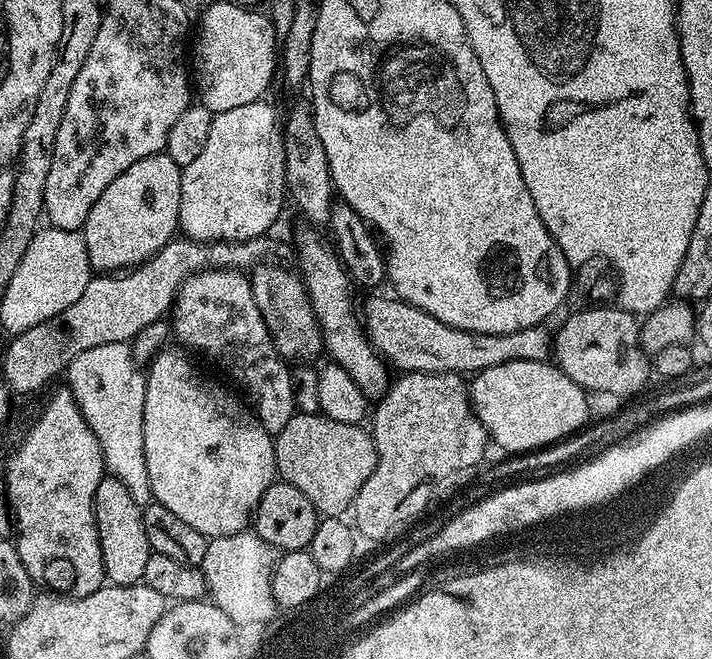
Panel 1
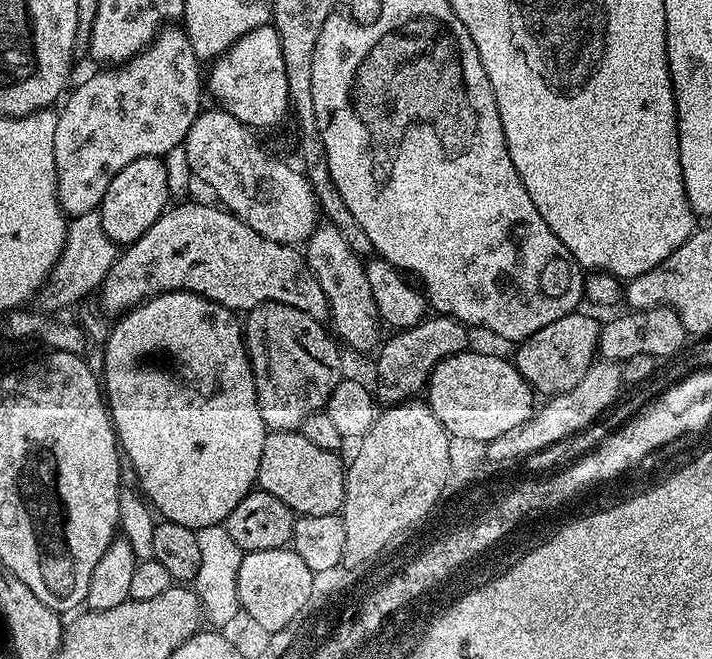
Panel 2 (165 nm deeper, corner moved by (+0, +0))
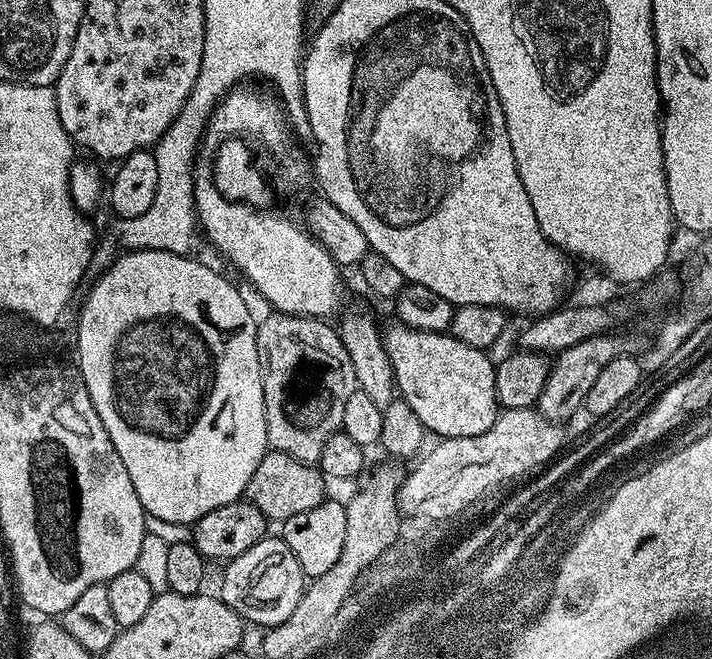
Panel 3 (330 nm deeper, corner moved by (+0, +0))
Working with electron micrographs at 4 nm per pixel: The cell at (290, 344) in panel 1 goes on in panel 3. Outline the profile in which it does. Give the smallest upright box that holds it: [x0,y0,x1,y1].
[256,310,358,465]

